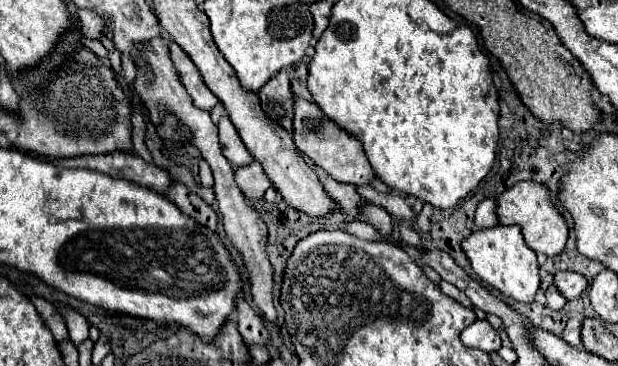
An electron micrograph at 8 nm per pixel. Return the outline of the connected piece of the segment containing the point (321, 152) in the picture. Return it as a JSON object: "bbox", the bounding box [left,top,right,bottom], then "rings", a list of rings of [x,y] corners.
{"bbox":[294,98,374,186],"rings":[[[302,98],[294,100],[294,144],[300,154],[308,156],[316,166],[326,170],[338,182],[362,186],[374,178],[374,170],[370,168],[358,140],[342,132],[342,128],[336,128],[336,124],[330,124],[330,120],[326,120],[324,112],[314,102]]]}

